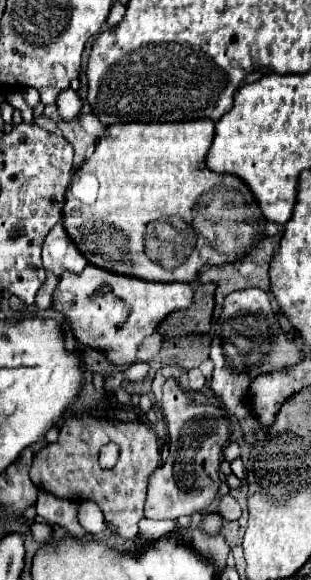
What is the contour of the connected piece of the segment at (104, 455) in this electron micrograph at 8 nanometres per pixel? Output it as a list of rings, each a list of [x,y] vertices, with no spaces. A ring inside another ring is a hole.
[[[105,444],[99,452],[99,464],[101,468],[113,468],[117,464],[117,458],[119,458],[119,448],[115,444]]]

